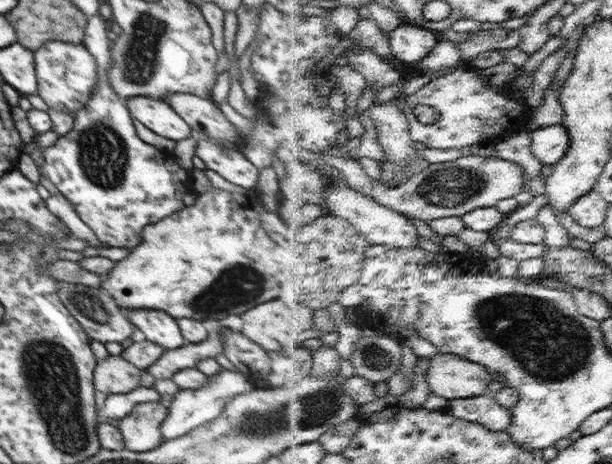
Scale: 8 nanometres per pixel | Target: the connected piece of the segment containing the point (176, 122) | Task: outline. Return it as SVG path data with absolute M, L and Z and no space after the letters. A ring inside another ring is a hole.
M136 96L128 98L126 104L134 119L138 119L150 131L166 139L177 142L195 135L188 122L184 121L164 99Z

